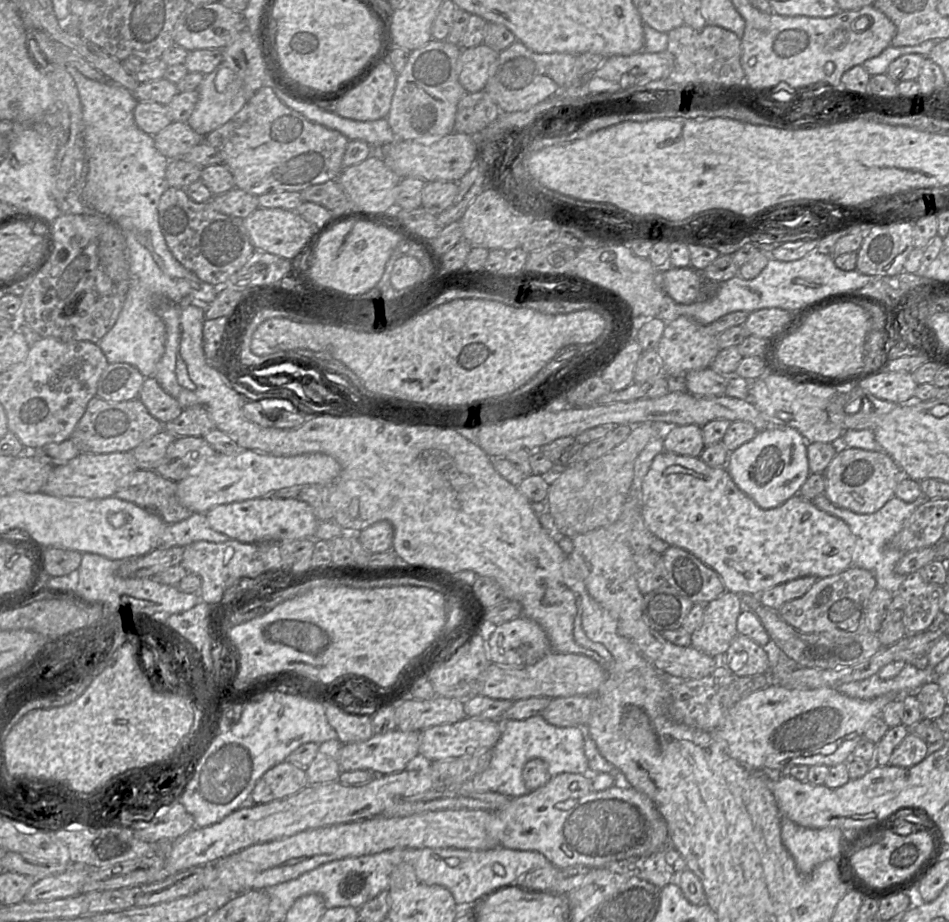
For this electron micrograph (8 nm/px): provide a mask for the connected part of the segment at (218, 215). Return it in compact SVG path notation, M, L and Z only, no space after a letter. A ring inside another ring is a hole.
M168 187L158 203L158 221L166 244L174 258L200 280L220 288L227 279L244 266L256 251L244 226L244 219L217 211L211 201L198 203L186 194L186 189Z

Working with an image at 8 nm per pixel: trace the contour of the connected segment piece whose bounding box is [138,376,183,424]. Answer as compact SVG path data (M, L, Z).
M154 376L145 378L138 399L163 424L177 418L183 411L178 401L161 387Z

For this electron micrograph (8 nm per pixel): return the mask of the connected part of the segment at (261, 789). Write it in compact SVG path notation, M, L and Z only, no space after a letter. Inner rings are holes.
M286 760L269 769L258 780L250 803L267 804L296 794L308 785L305 768Z

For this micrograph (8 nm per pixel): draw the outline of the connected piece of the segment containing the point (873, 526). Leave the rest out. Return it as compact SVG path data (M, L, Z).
M819 494L812 502L820 510L842 519L847 523L856 538L852 553L851 567L869 570L875 576L877 587L888 590L893 595L898 591L906 576L895 572L895 566L905 555L899 550L892 549L889 545L891 539L902 530L905 522L913 512L929 498L924 494L912 502L905 502L894 495L878 511L871 514L858 514L851 510L834 505L825 495Z

